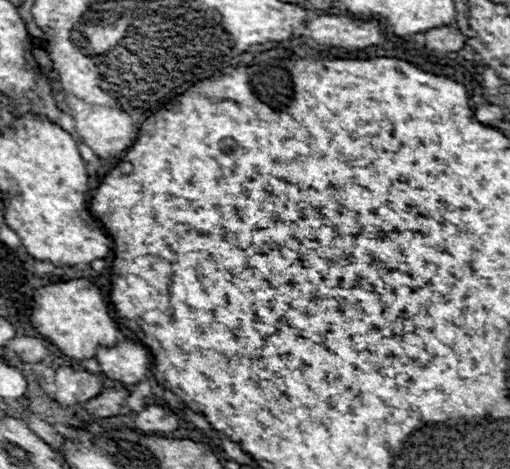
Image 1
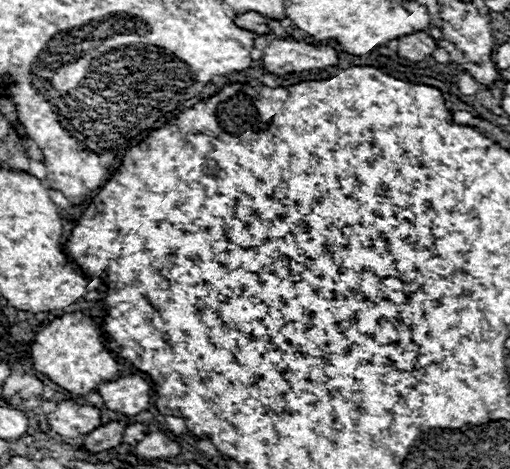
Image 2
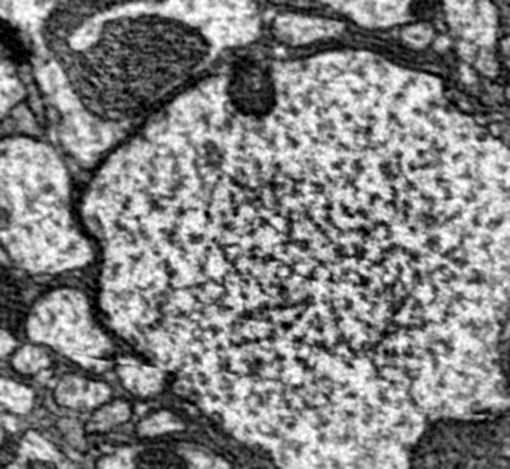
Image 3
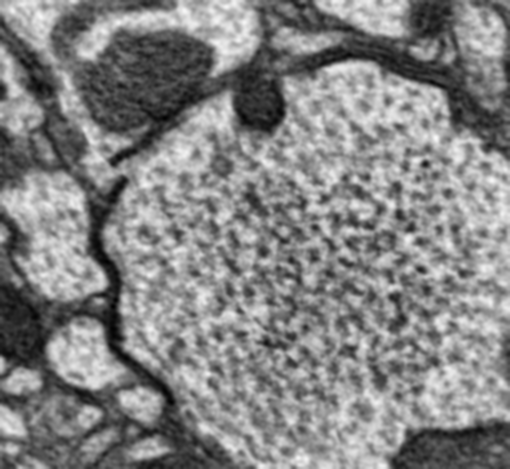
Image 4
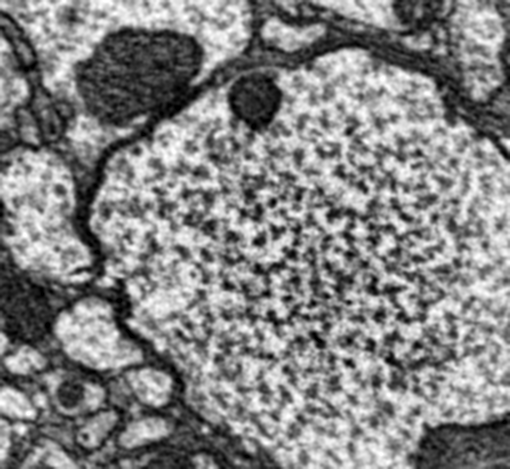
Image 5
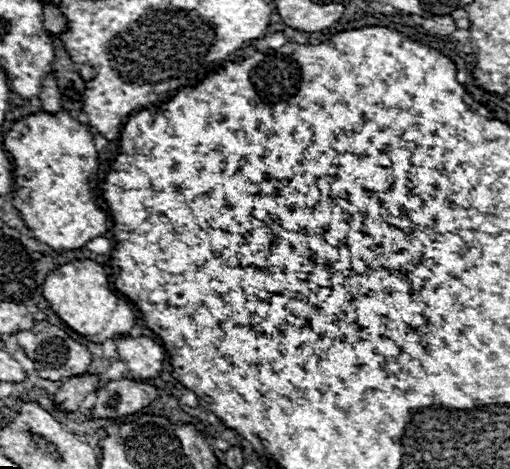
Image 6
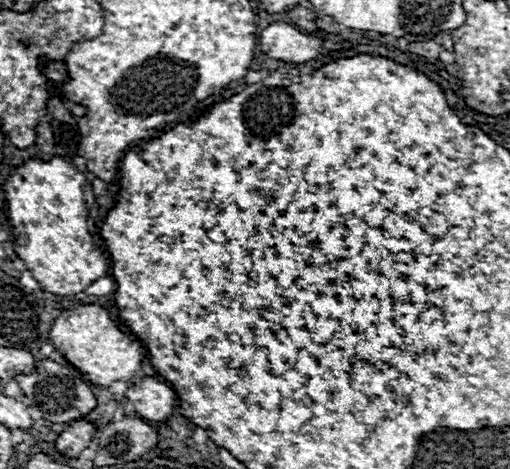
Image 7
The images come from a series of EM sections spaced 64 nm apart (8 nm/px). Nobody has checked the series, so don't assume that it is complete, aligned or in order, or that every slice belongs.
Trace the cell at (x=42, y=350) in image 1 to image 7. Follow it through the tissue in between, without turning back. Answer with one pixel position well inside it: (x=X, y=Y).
(x=4, y=362)

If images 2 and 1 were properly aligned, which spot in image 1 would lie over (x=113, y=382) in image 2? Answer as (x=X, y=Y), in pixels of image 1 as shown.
(x=114, y=352)

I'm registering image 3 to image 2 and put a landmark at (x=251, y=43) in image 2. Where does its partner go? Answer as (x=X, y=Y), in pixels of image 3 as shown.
(x=266, y=12)

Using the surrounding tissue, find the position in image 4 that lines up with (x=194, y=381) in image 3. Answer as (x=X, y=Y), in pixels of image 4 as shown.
(x=188, y=404)

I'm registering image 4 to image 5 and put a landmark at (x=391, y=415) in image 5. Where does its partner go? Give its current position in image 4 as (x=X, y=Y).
(x=373, y=422)

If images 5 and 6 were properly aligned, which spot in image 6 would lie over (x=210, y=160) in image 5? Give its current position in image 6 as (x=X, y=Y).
(x=227, y=132)

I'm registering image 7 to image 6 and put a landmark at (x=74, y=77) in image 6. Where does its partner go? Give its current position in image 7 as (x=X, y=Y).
(x=65, y=118)

